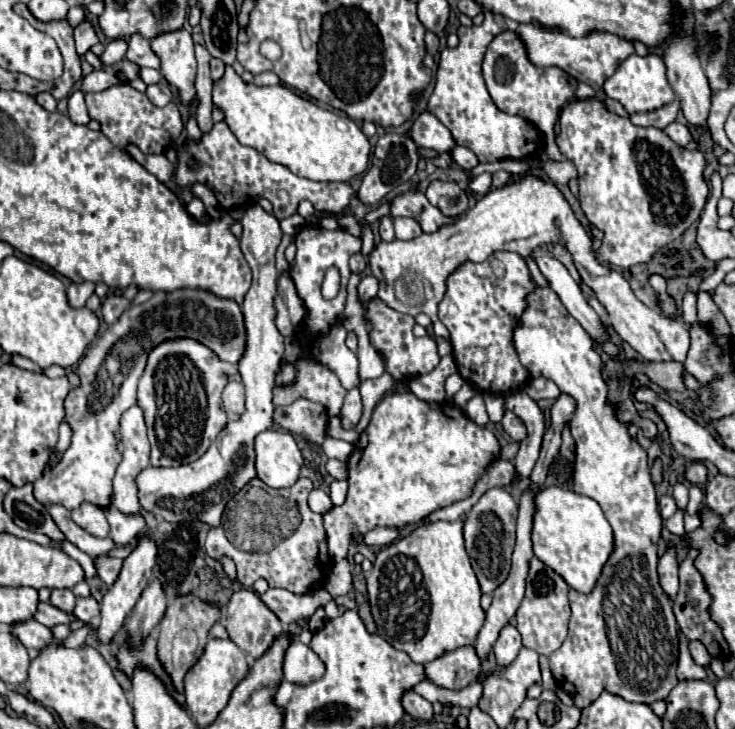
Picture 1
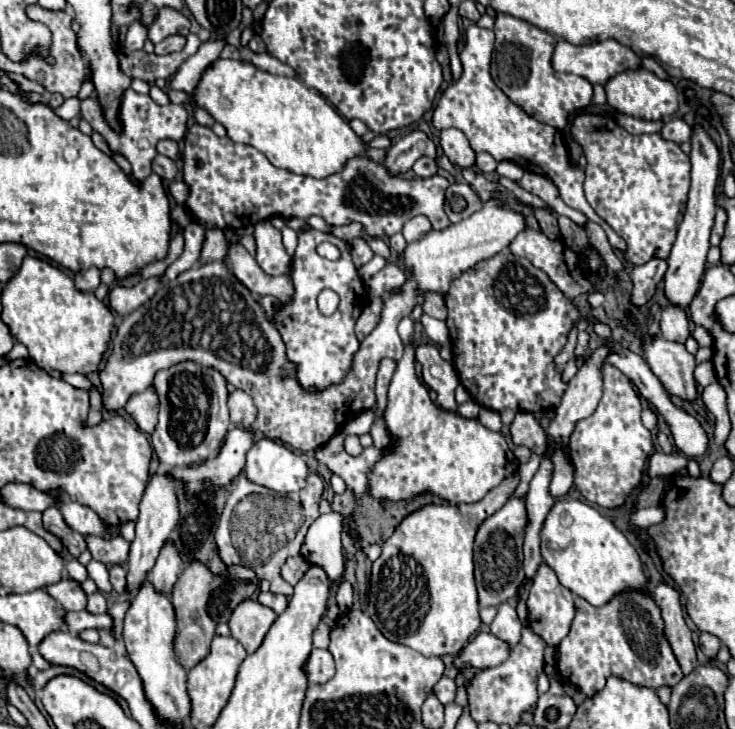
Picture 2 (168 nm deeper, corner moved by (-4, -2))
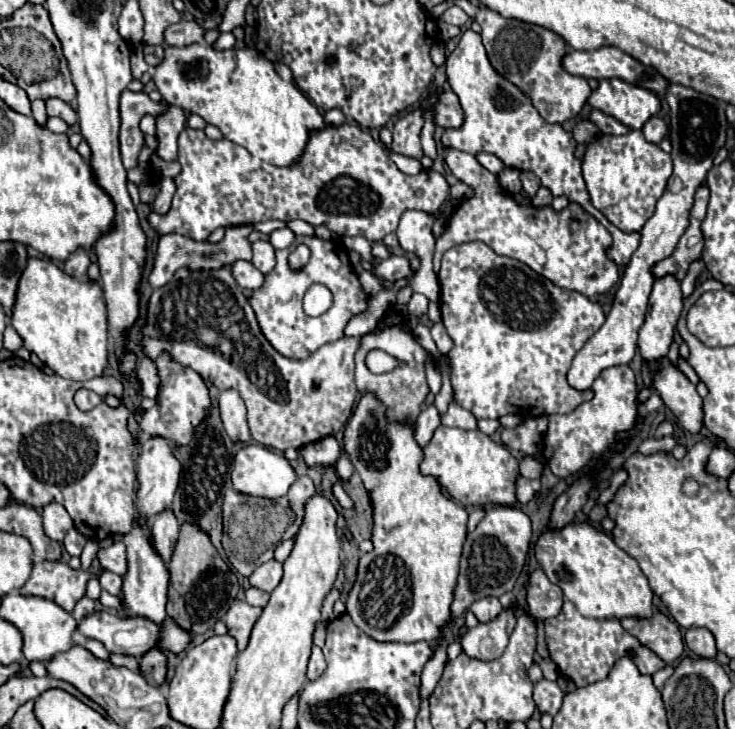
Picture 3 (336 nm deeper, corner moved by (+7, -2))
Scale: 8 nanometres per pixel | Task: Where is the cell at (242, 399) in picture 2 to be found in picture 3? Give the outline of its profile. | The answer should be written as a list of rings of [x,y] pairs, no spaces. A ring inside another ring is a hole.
[[[223,390],[221,392],[219,410],[221,410],[221,420],[225,424],[229,438],[233,438],[235,442],[249,442],[251,434],[247,428],[245,404],[243,404],[243,398],[239,396],[237,390]]]

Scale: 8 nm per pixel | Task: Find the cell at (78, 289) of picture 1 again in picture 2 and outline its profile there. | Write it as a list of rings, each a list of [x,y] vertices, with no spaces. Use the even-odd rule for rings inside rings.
[[[90,268],[84,272],[78,272],[74,276],[74,284],[80,292],[94,292],[100,286],[100,270],[98,268]]]

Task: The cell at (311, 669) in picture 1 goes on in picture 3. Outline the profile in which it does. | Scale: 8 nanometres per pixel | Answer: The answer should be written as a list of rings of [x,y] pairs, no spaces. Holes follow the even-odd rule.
[[[313,646],[313,654],[309,658],[309,666],[307,666],[307,678],[309,680],[315,680],[319,678],[323,672],[325,672],[327,664],[325,664],[325,658],[323,658],[323,652],[319,646]]]

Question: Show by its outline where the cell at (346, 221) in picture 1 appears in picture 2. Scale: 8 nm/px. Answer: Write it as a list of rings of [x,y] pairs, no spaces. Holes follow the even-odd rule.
[[[366,238],[366,242],[368,242],[368,246],[374,250],[374,254],[378,254],[378,256],[382,256],[382,258],[386,258],[386,260],[392,256],[388,244],[386,244],[382,238]]]

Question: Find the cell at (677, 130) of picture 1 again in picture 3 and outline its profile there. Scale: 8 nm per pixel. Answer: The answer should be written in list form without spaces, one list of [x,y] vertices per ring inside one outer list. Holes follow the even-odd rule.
[[[653,116],[653,118],[649,118],[649,120],[645,122],[645,126],[643,126],[641,130],[643,130],[643,134],[645,134],[645,138],[647,138],[649,142],[659,144],[659,142],[663,140],[663,136],[667,134],[667,124],[665,124],[659,116]]]

